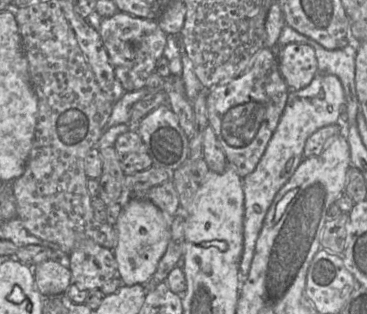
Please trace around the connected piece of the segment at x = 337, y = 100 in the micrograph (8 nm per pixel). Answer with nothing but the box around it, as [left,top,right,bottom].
[239,72,346,284]

